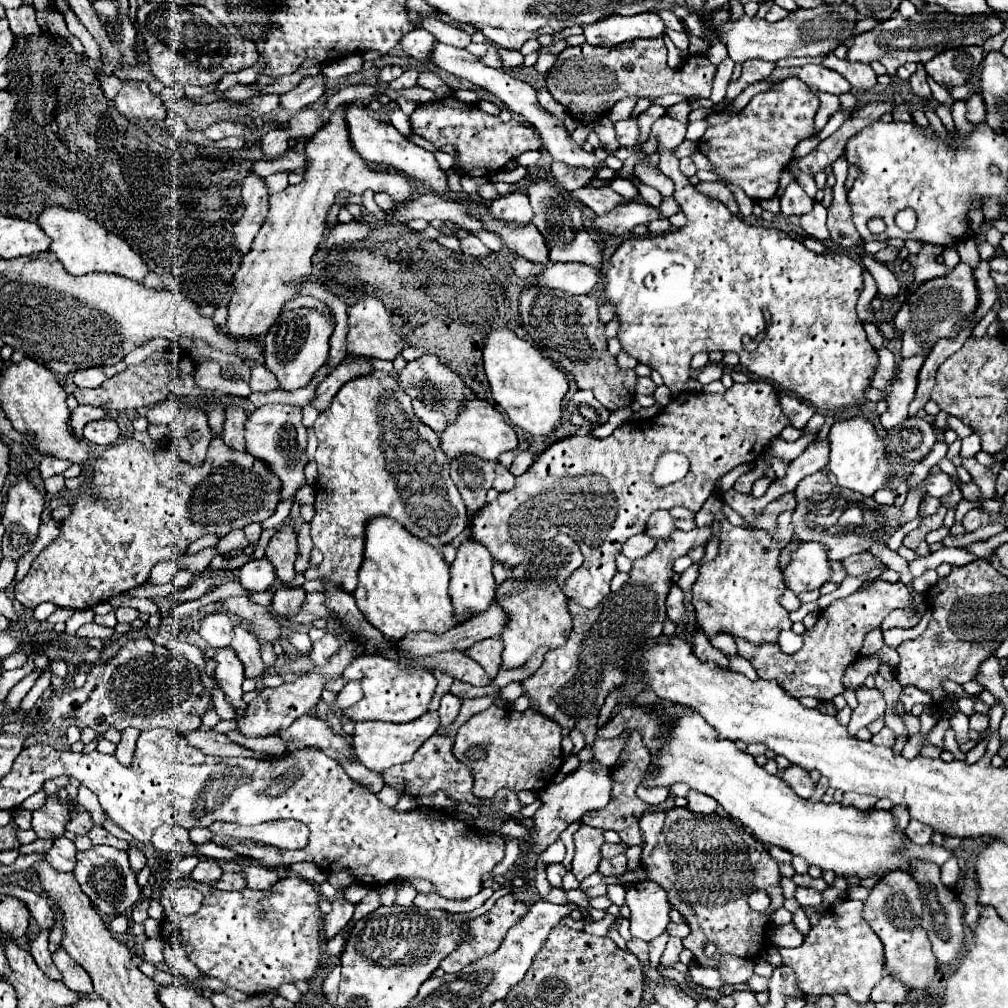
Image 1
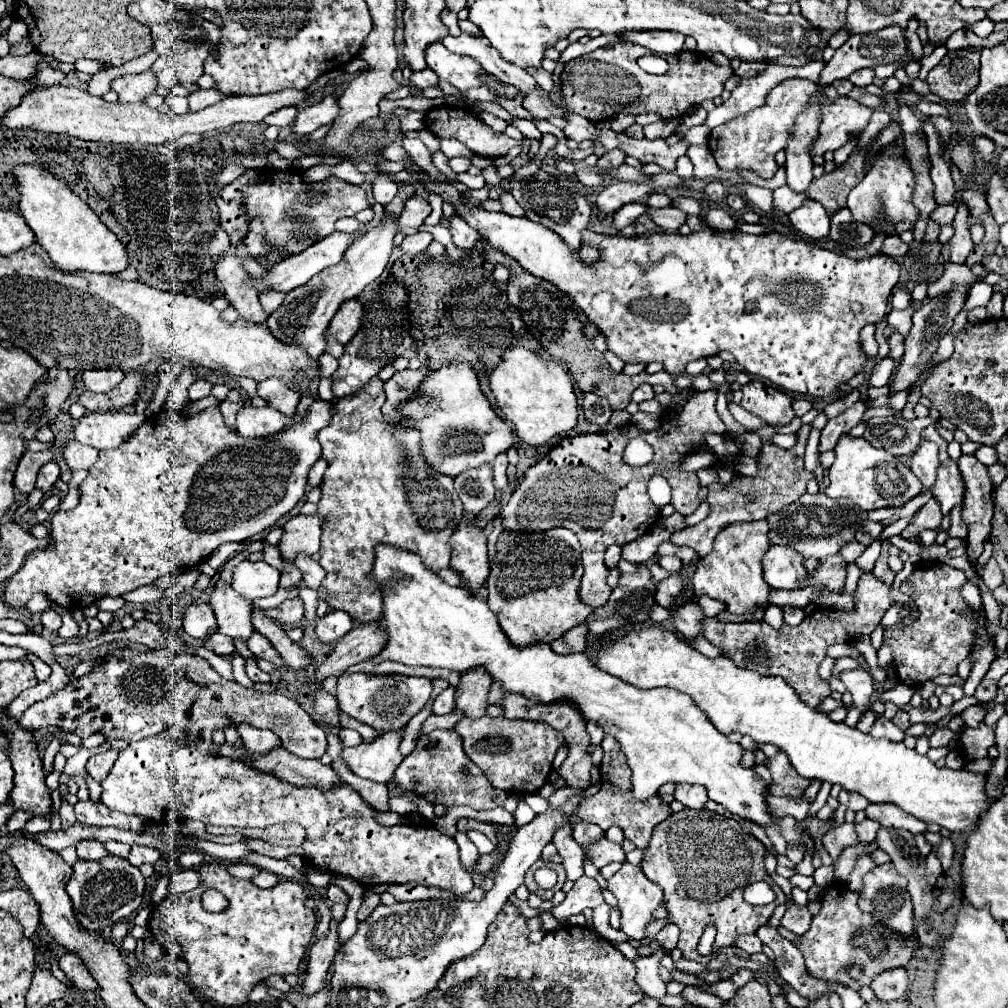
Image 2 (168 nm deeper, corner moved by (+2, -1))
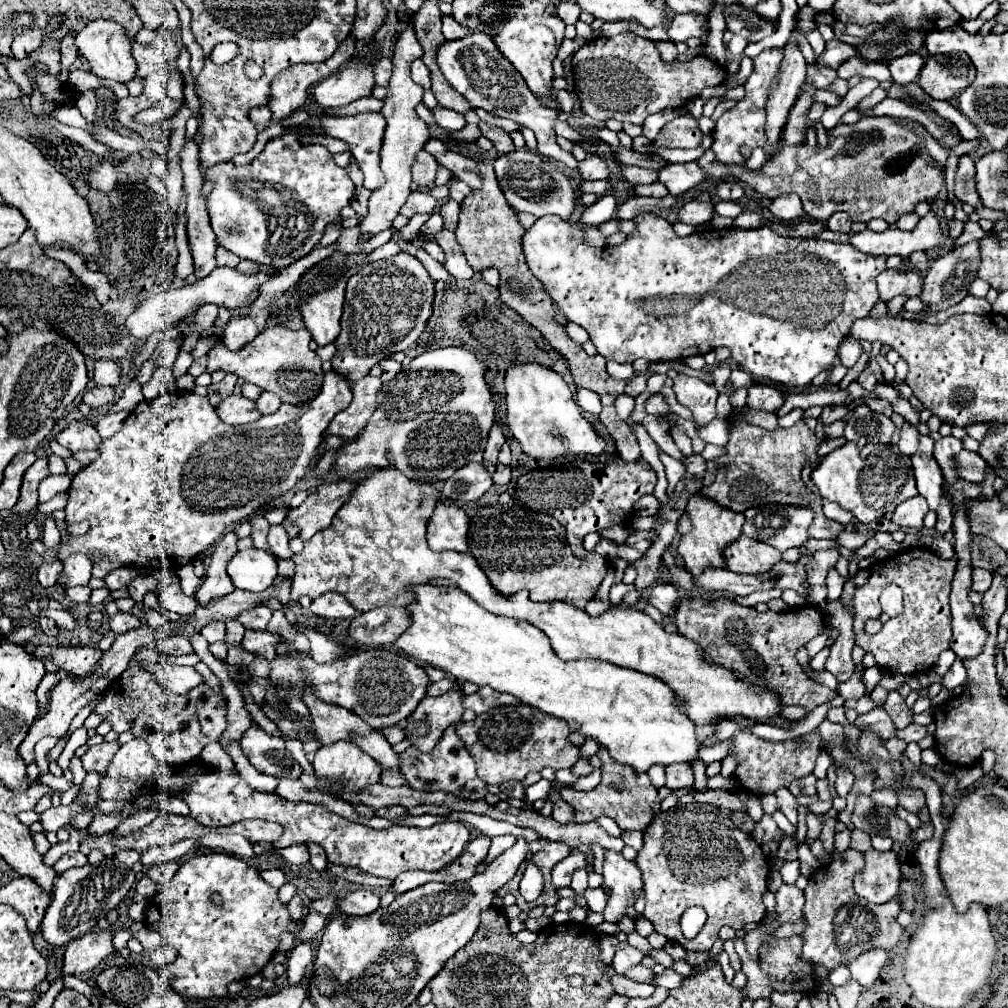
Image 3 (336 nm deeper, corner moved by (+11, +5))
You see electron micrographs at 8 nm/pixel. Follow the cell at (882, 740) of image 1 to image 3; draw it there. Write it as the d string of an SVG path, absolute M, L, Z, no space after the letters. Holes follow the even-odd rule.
M874 708L874 710L870 710L868 714L858 716L856 724L860 724L860 726L872 726L884 740L896 736L896 728L894 728L890 716L888 716L882 708Z

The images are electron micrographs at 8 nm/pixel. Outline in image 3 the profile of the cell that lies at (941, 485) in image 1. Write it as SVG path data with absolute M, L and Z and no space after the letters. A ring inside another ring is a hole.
M904 424L904 428L902 428L902 436L900 436L900 442L898 442L900 452L906 454L906 456L912 456L912 454L916 452L916 446L918 446L918 442L916 442L918 436L920 436L918 430L914 430L914 428L910 428L908 424Z

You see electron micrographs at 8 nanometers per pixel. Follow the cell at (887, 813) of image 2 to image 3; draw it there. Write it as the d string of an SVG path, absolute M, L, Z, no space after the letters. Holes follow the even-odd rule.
M884 788L884 790L874 790L874 792L870 794L870 798L872 798L872 802L876 802L878 806L888 806L890 810L896 810L896 808L898 808L898 796L896 796L896 794L890 794L888 788Z

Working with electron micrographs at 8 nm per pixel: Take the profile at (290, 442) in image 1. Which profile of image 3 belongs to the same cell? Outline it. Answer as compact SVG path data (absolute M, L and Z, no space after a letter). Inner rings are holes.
M232 394L226 400L222 400L216 412L220 420L226 424L250 424L252 420L258 420L262 416L252 400L238 394Z

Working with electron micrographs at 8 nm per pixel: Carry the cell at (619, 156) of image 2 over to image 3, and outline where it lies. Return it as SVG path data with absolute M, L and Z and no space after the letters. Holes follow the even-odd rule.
M588 154L586 160L578 164L578 172L580 172L580 178L584 180L604 180L610 176L608 162L596 154Z

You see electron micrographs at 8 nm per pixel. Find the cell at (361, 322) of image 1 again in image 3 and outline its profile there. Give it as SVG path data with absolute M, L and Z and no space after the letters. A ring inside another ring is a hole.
M342 278L334 288L314 294L300 304L304 324L310 330L312 338L318 342L318 346L334 342L336 336L340 334L344 288L346 278Z

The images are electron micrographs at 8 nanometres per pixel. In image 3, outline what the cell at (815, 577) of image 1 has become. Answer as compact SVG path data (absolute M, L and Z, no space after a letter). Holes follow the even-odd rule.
M740 536L736 542L732 542L724 550L726 566L732 572L738 574L764 574L764 570L770 570L776 562L782 560L782 552L774 546L768 546L764 542L756 542L754 538Z

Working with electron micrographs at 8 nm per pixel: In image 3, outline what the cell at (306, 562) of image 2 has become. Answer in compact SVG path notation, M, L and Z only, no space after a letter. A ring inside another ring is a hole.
M270 526L270 532L268 532L268 544L272 548L272 552L278 556L278 558L286 558L286 560L292 560L294 552L290 550L288 546L290 538L288 538L288 532L284 530L284 526Z

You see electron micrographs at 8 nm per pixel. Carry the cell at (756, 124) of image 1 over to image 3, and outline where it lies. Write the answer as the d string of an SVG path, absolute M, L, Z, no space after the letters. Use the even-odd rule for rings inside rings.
M772 48L772 50L764 50L760 56L754 58L754 70L748 76L744 88L746 88L746 96L742 100L736 100L736 104L726 110L720 120L716 122L716 128L712 132L712 152L716 154L716 160L720 164L736 164L746 168L746 156L742 154L742 146L748 148L762 148L764 142L768 142L764 130L766 130L766 102L768 102L768 88L772 84L772 80L776 78L776 70L780 70L780 62L782 62L784 50L782 48Z

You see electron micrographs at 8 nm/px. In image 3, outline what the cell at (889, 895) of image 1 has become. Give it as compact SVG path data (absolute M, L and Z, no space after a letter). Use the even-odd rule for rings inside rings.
M870 850L864 854L866 866L854 878L854 890L860 898L866 898L874 904L884 904L898 898L900 890L900 862L898 856L888 852Z

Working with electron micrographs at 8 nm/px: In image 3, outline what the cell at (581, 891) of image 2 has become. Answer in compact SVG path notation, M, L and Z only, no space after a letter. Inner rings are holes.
M582 868L582 870L576 870L574 874L572 874L572 884L570 884L570 888L578 894L578 896L584 896L584 892L586 892L586 888L588 888L588 872Z

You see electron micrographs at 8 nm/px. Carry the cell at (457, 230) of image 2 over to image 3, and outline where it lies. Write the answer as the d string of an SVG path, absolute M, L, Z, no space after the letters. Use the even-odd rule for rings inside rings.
M448 200L440 206L440 214L444 218L444 228L454 230L456 228L456 218L460 214L460 204L456 200Z

